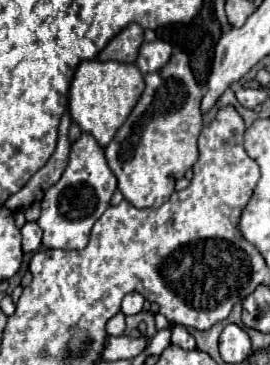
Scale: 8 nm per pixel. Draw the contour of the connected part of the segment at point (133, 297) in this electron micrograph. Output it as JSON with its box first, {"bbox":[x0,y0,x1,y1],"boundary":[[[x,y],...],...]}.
{"bbox":[121,293,145,315],"boundary":[[[127,293],[125,297],[123,297],[123,305],[121,305],[121,311],[125,313],[125,315],[135,315],[135,313],[139,313],[139,311],[143,311],[143,303],[145,303],[145,299],[143,299],[143,295],[141,293]]]}

